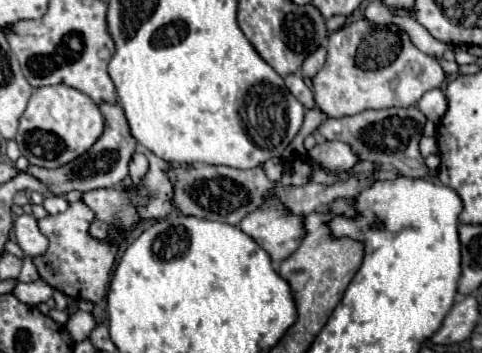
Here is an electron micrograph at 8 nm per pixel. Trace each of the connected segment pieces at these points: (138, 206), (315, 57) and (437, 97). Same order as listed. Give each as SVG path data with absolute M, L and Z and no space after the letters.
M141 149L147 159L149 159L149 171L147 177L143 177L143 181L139 185L133 187L107 187L107 189L93 189L83 193L81 201L95 213L95 221L91 223L91 237L105 241L109 245L113 245L113 239L129 235L133 229L137 229L137 225L141 221L151 221L151 219L165 219L173 209L173 189L171 189L171 181L167 181L167 169L173 165L161 157L157 157L155 153L151 153L149 149Z
M319 47L315 53L311 53L307 59L305 59L305 63L303 63L303 67L301 67L301 77L313 77L321 67L323 67L323 63L325 63L325 49L323 47Z
M433 89L433 91L427 91L419 103L417 103L417 109L433 123L439 123L439 119L443 117L443 113L447 111L447 99L443 95L441 89Z

